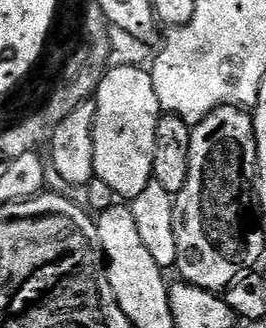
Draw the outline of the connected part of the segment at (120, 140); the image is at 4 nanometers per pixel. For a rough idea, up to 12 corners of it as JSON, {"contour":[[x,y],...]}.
{"contour":[[110,67],[92,100],[94,174],[133,201],[163,114],[149,70]]}

